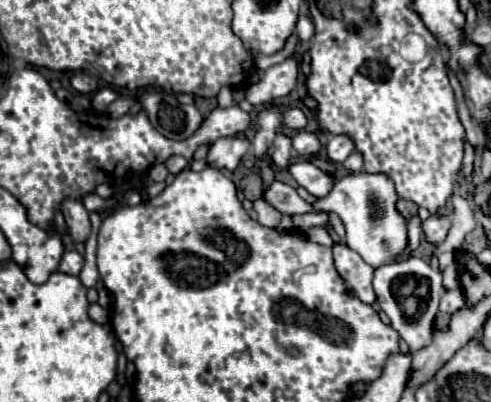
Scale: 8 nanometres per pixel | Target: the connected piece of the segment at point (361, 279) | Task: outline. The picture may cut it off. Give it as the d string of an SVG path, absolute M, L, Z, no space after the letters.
M336 243L334 247L334 265L340 277L344 279L346 287L366 305L372 305L376 301L374 289L372 289L372 277L374 267L362 261L362 257L356 251L350 251L350 247Z

